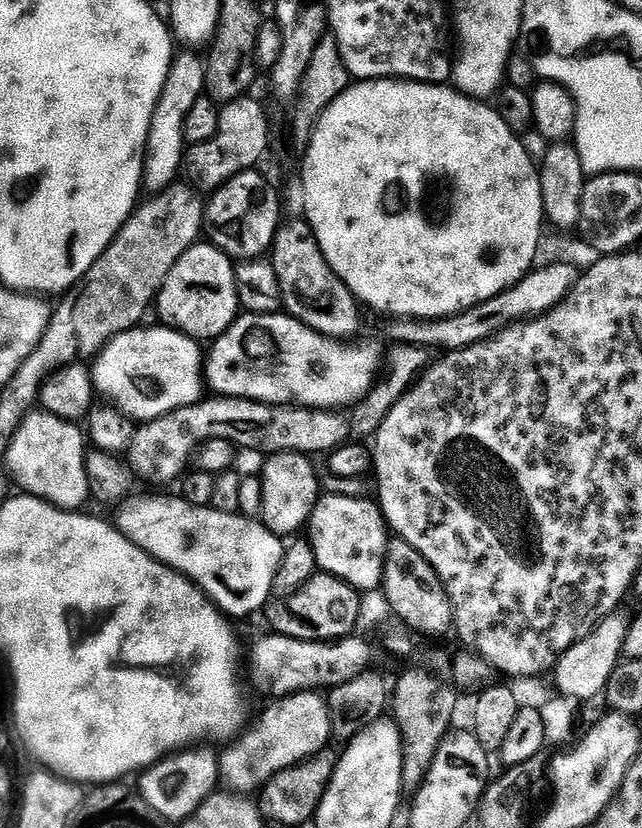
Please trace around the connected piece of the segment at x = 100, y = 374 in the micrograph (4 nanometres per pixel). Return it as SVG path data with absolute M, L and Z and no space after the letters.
M137 326L128 332L114 337L108 345L95 357L91 365L92 383L95 391L104 396L109 396L117 407L131 416L133 421L147 422L157 420L159 416L166 416L169 412L177 412L180 408L189 408L202 400L200 383L206 380L206 360L200 356L201 345L192 337L176 331L175 328L159 326L160 328L144 328Z

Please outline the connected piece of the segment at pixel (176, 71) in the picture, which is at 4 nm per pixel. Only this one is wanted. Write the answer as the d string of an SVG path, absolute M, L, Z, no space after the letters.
M192 52L180 53L173 59L171 72L163 90L163 97L156 108L152 119L151 132L147 138L145 148L143 189L151 195L159 195L162 190L167 191L177 181L178 170L183 167L186 158L187 140L184 136L187 114L193 109L197 100L206 88L206 68L203 62Z

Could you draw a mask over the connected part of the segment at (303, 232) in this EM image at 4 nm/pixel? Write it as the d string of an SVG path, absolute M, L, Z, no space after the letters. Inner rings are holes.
M290 218L281 223L272 243L270 263L277 272L283 311L300 320L308 328L322 330L323 336L352 338L360 328L361 305L355 294L345 286L334 272L326 254L320 249L318 238L304 218Z

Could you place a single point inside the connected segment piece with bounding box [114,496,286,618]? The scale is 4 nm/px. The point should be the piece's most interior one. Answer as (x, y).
(214, 550)

